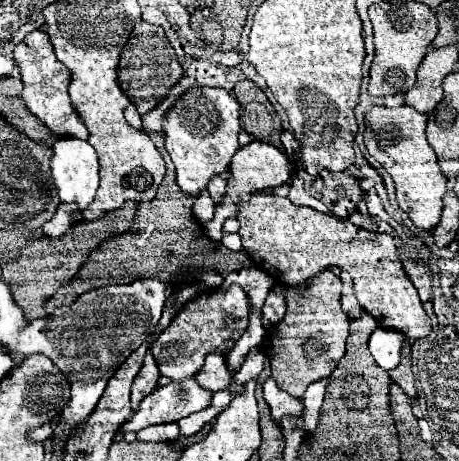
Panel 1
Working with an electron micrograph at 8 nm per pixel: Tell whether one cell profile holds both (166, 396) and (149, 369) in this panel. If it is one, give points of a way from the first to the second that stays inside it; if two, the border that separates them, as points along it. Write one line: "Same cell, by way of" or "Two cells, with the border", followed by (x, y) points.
Two cells, with the border (133, 413), (139, 410), (141, 401), (145, 399), (147, 395), (153, 394), (153, 391), (156, 391), (159, 388)

